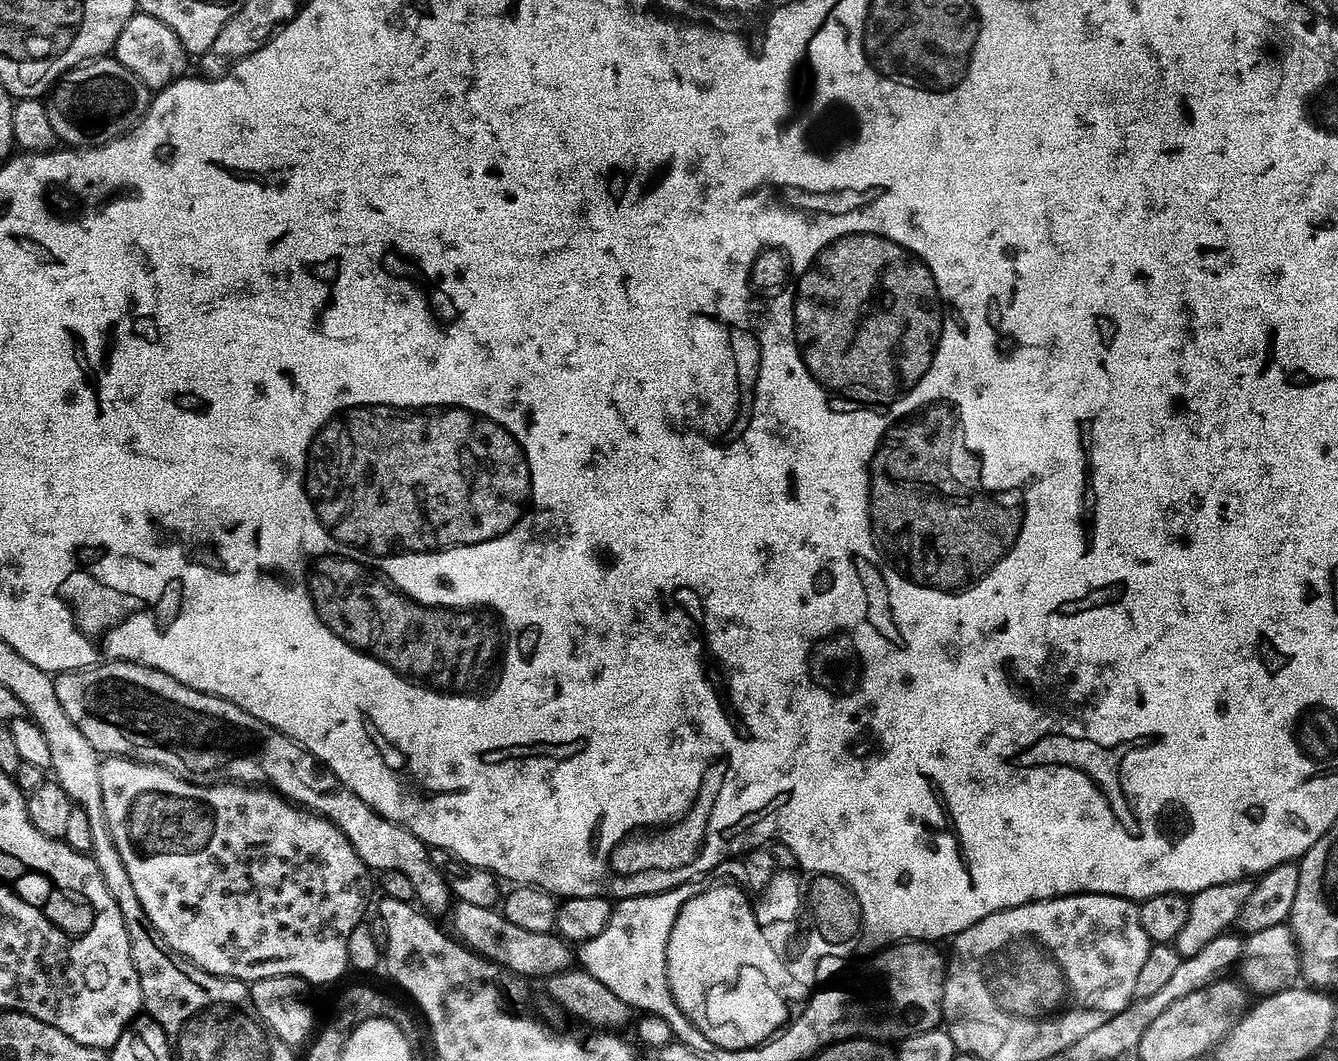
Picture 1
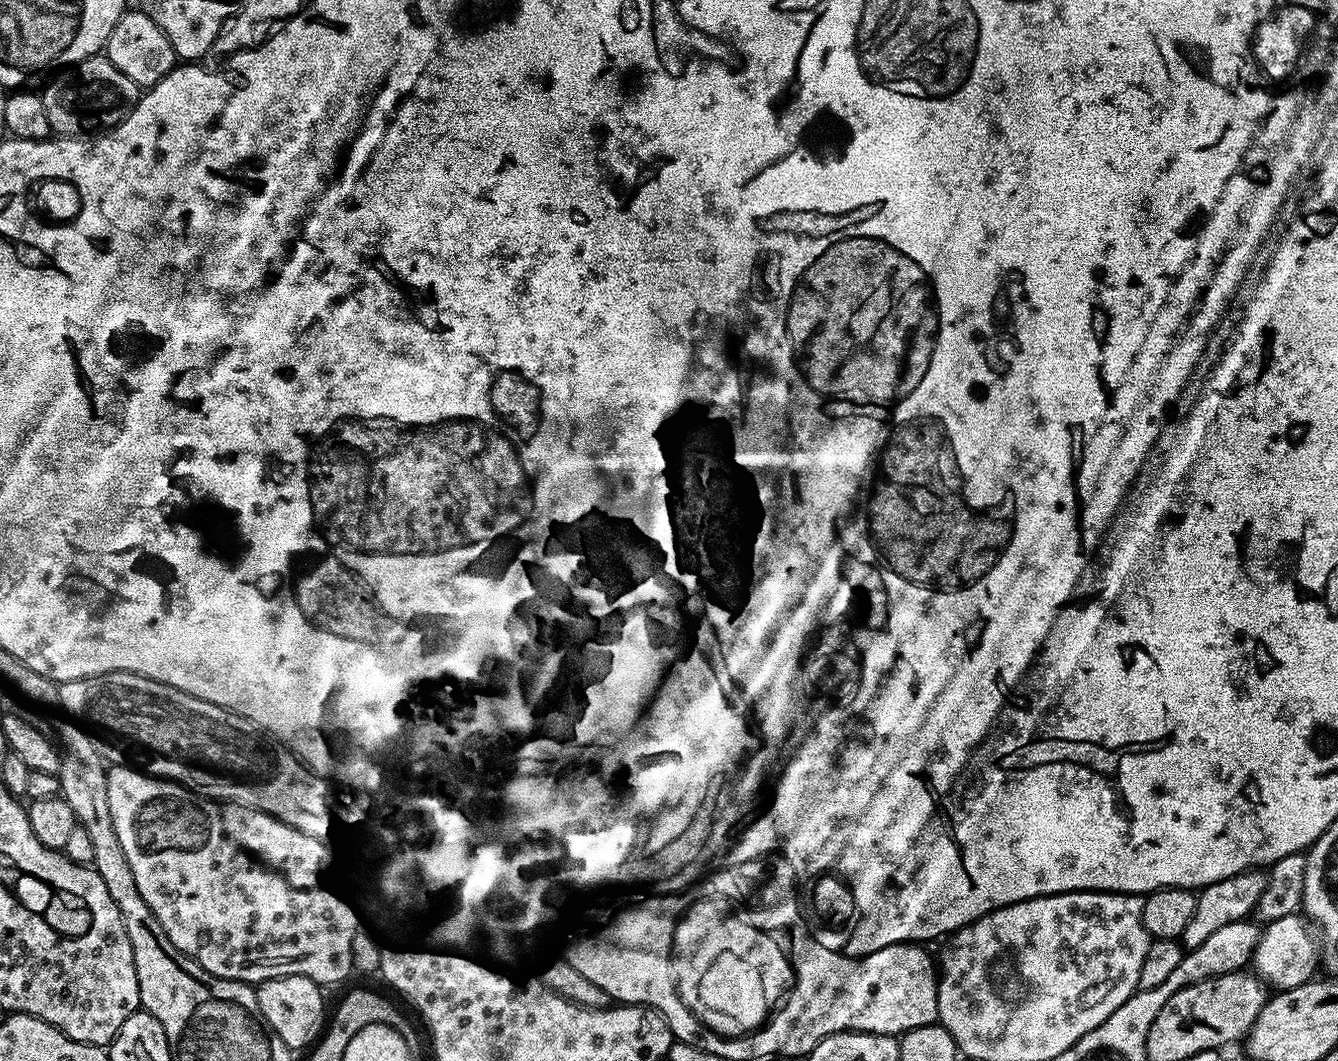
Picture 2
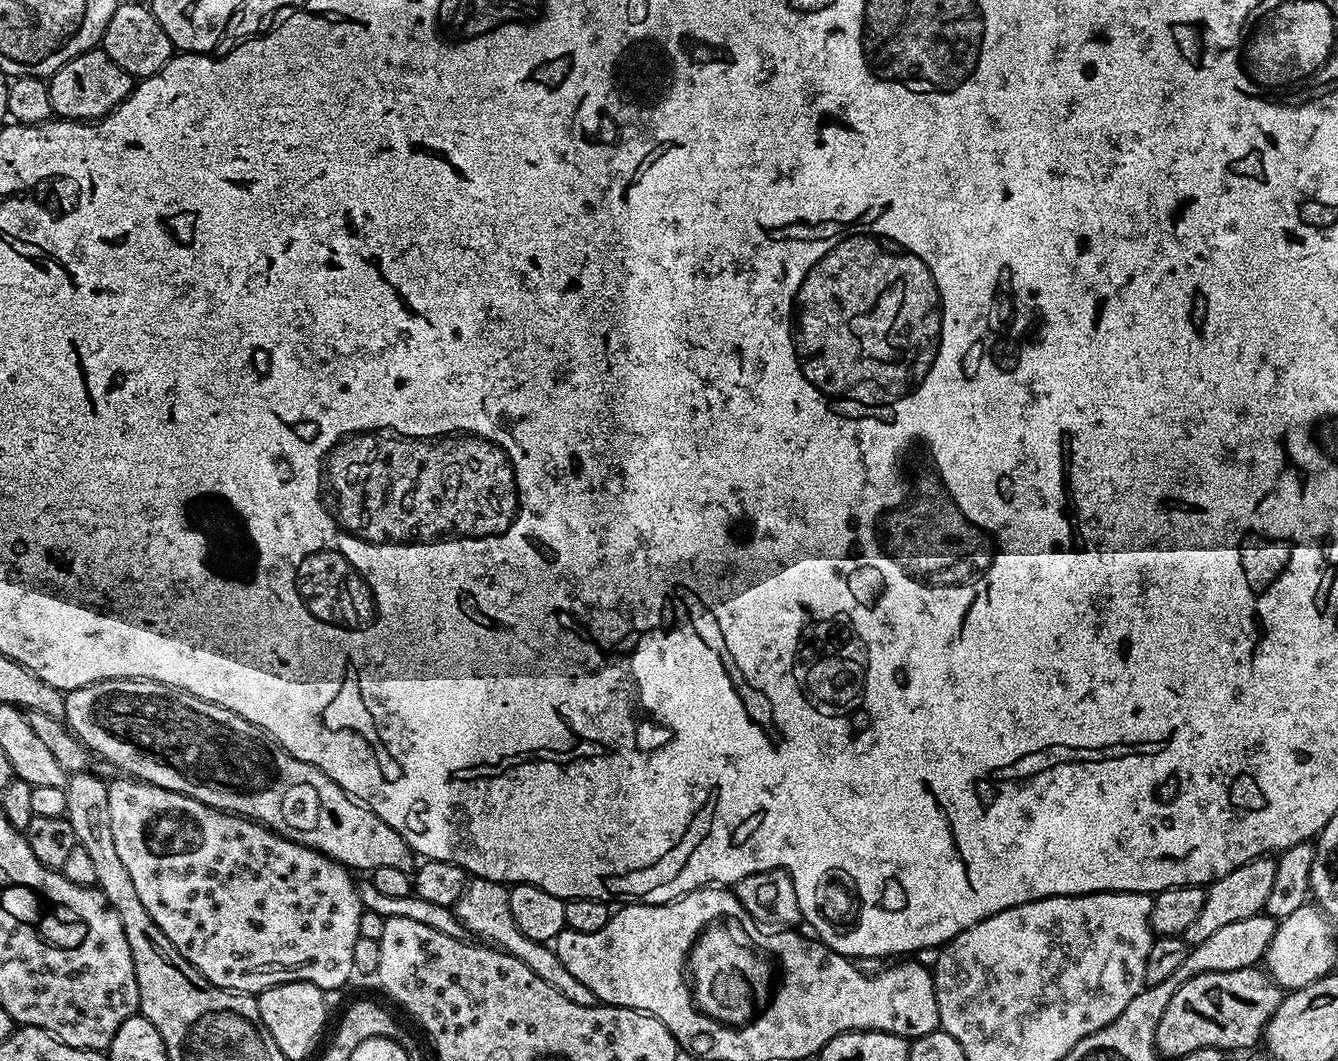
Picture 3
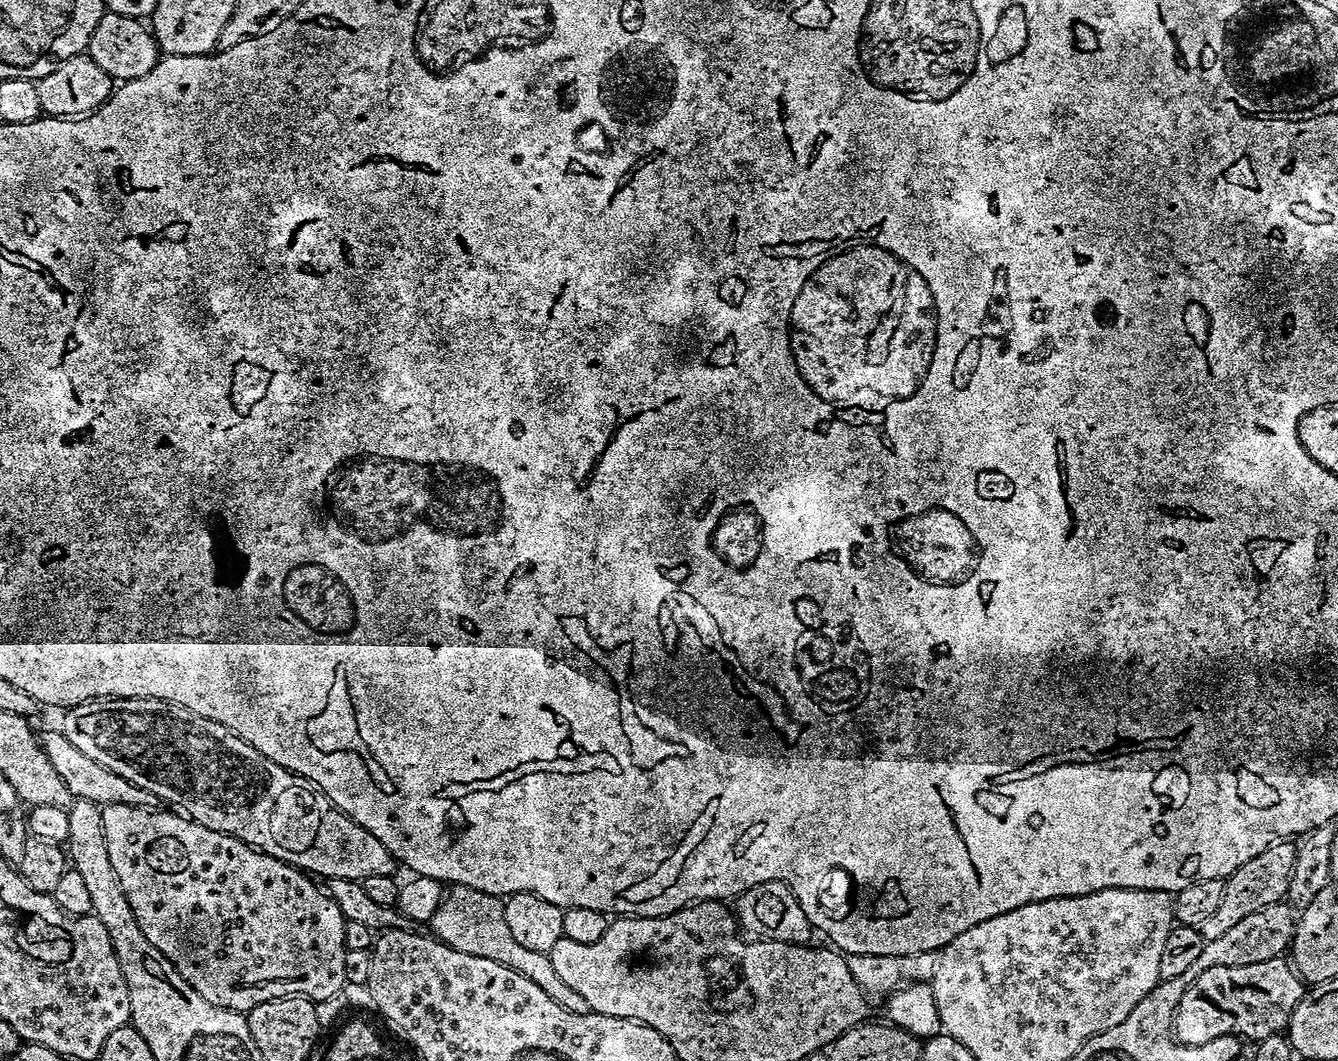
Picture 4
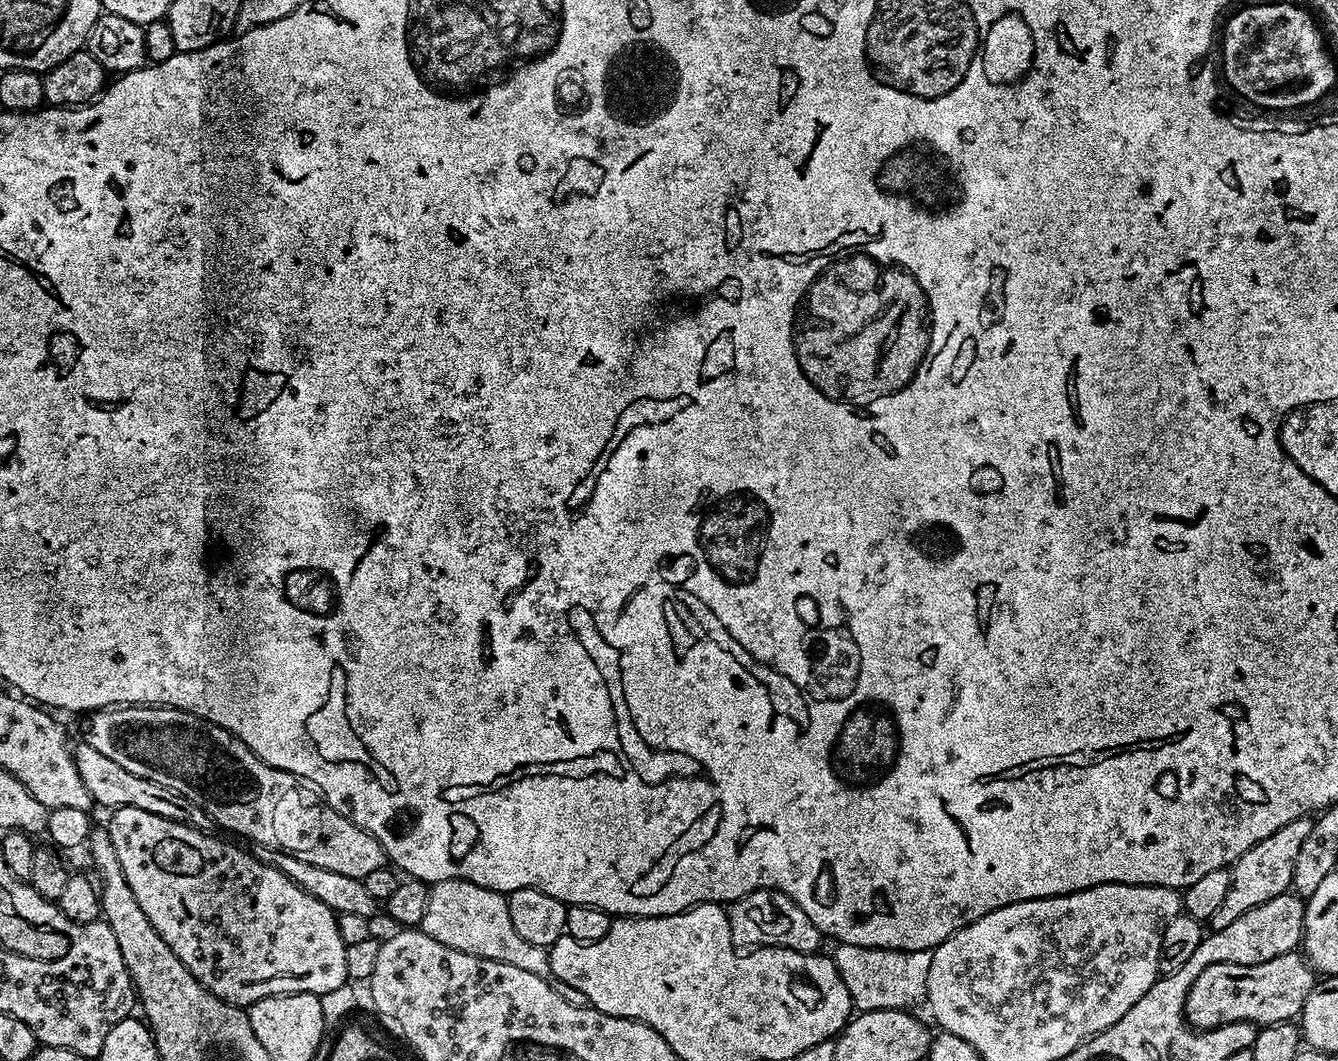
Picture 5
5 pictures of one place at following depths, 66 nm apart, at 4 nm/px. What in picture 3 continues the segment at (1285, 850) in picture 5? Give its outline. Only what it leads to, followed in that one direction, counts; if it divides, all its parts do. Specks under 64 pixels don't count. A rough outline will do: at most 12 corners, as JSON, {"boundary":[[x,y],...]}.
{"boundary":[[1265,854],[1207,885],[1189,945],[1261,915],[1276,860]]}

